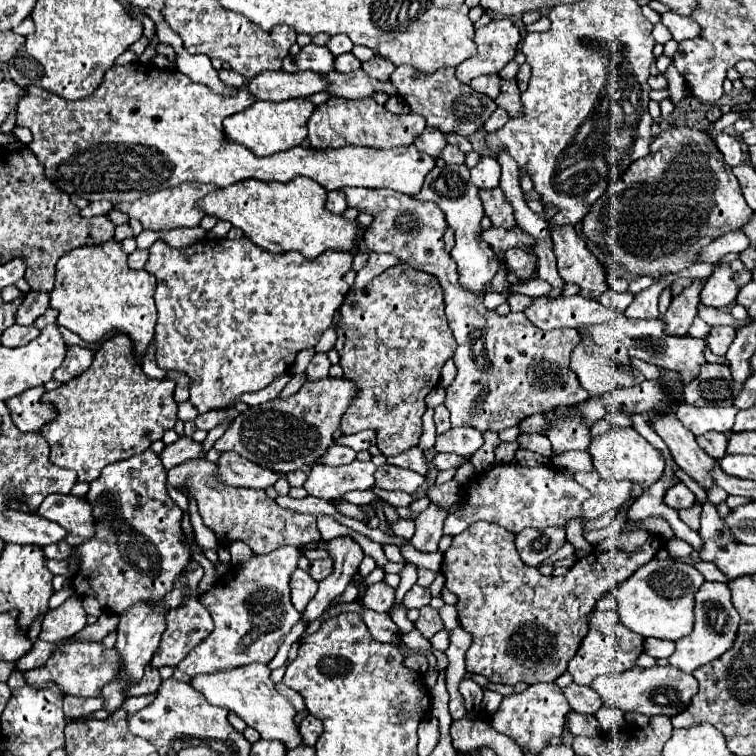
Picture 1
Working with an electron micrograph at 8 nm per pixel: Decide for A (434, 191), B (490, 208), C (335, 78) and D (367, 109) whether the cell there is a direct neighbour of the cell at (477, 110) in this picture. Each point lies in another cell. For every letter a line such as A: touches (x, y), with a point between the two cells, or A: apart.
A: apart
B: apart
C: touches (393, 86)
D: touches (420, 115)

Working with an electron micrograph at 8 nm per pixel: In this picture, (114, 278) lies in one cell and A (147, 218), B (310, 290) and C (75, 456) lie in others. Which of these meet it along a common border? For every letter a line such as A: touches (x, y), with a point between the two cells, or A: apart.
A: apart
B: touches (154, 301)
C: touches (132, 344)

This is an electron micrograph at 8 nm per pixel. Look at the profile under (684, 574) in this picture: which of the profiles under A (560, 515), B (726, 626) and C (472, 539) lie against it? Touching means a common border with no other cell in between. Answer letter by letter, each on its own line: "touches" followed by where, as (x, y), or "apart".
A: apart
B: touches (693, 613)
C: touches (632, 574)

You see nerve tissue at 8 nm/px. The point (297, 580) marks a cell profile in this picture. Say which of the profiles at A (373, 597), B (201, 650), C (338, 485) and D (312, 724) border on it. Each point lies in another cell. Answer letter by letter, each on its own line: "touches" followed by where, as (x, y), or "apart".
A: apart
B: touches (290, 592)
C: apart
D: apart

